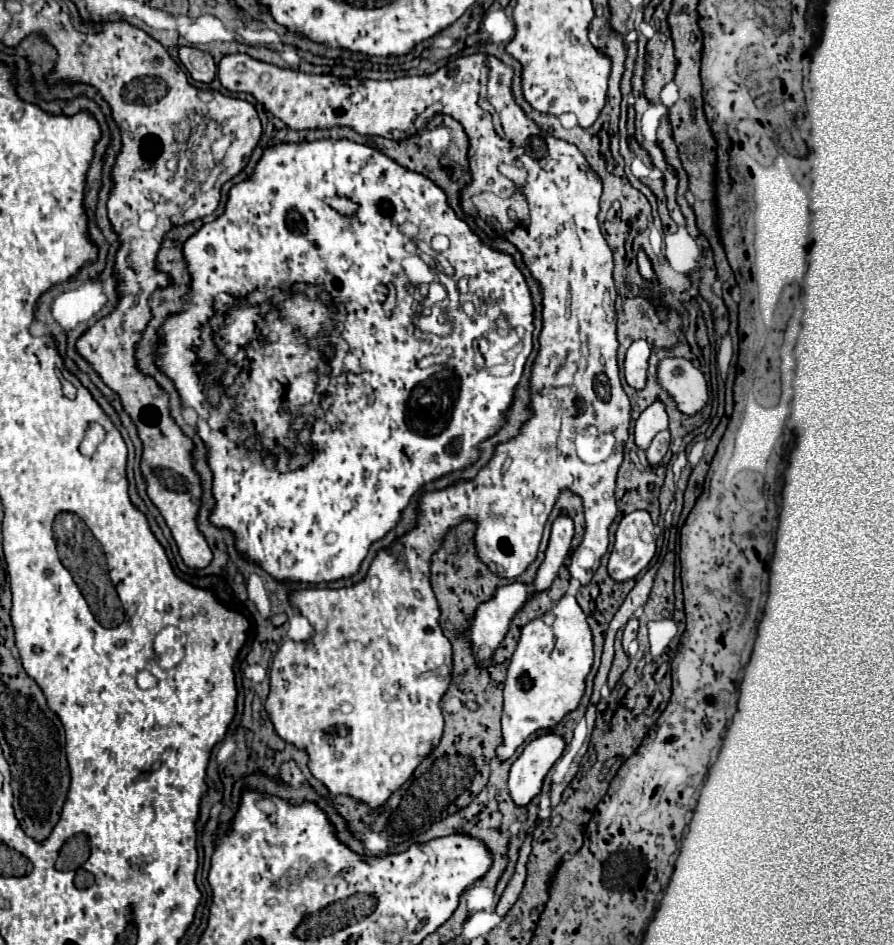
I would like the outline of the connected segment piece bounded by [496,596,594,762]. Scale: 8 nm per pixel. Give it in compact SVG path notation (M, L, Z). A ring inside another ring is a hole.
M574 596L560 598L548 614L550 620L544 614L544 620L539 617L522 629L516 652L510 660L508 678L503 690L503 742L496 748L496 762L509 759L516 752L516 748L536 730L544 730L558 724L568 712L578 708L584 696L586 678L594 664L592 634L586 616ZM530 644L534 644L534 652L522 648Z

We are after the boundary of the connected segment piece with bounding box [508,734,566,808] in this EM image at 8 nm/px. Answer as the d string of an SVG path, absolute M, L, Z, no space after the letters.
M542 734L516 758L509 771L508 786L518 808L526 808L538 796L544 776L562 756L564 748L566 740L560 734Z

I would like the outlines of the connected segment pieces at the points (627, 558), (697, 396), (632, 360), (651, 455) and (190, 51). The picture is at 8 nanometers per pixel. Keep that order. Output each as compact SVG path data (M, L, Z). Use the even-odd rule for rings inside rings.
M636 510L626 514L616 530L616 544L608 560L608 574L616 582L636 578L656 552L656 536L650 514Z
M664 358L658 366L658 380L684 414L694 414L704 408L708 400L706 380L688 360Z
M646 340L634 341L628 348L624 360L624 378L632 388L646 388L646 374L651 348Z
M662 430L660 434L656 434L656 438L652 440L652 444L646 450L648 462L658 464L664 458L664 454L668 452L668 448L670 448L670 430Z
M179 46L179 60L196 82L210 84L217 74L217 65L209 53L198 48Z

